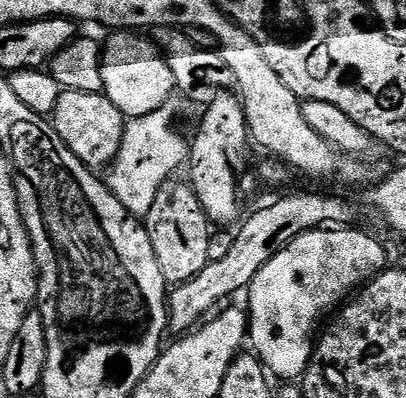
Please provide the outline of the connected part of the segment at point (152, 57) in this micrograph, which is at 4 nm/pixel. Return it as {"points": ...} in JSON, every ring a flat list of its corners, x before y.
{"points":[[116,31,111,36,108,42,103,42,100,55,104,96,128,119,145,117,165,108,172,93,177,92,177,87,174,71,168,66,163,52,144,38,147,36,132,31]]}

